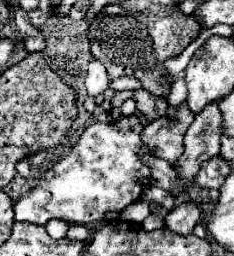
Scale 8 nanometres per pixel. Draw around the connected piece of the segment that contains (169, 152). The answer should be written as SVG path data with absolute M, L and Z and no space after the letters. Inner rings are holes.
M169 105L167 115L151 121L143 129L143 143L151 149L155 157L161 157L173 165L183 153L183 135L191 123L193 113L185 105Z

